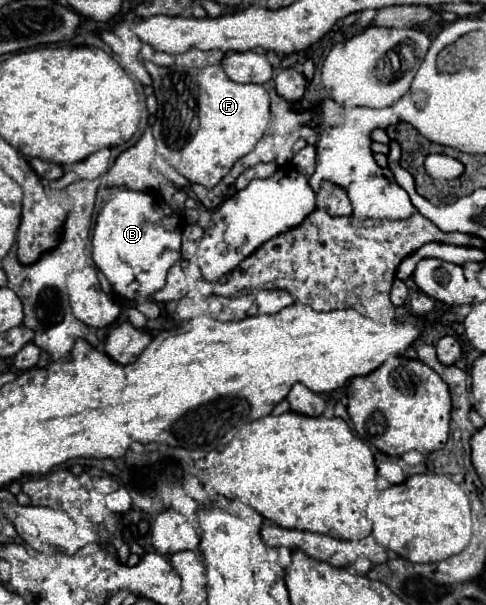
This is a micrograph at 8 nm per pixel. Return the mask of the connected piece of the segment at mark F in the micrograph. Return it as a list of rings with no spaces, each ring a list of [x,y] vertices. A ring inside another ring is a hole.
[[[144,61],[144,67],[154,79],[154,95],[158,99],[156,123],[152,125],[152,135],[156,139],[158,153],[192,183],[200,183],[208,189],[218,185],[220,179],[230,171],[230,167],[240,157],[250,153],[270,127],[270,95],[266,87],[254,83],[234,83],[232,79],[228,79],[220,63],[202,69],[192,69],[182,65],[158,67],[152,61]]]

